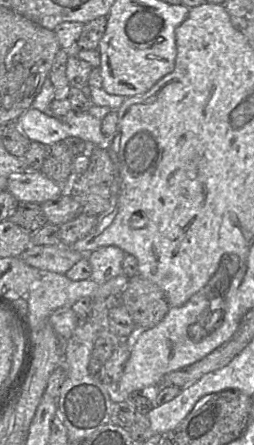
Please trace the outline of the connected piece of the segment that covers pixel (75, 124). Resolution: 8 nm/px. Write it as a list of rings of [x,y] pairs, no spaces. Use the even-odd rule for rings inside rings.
[[[70,112],[63,117],[55,117],[68,127],[68,136],[78,137],[85,142],[108,149],[108,140],[101,131],[100,119],[89,113]]]

